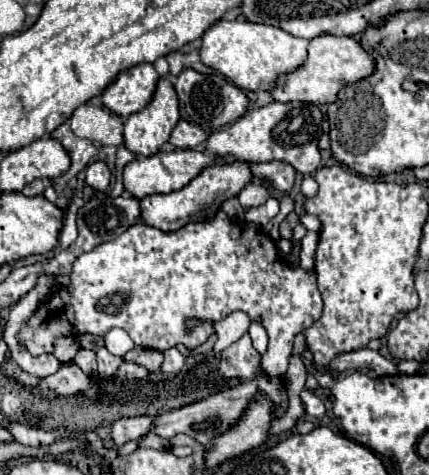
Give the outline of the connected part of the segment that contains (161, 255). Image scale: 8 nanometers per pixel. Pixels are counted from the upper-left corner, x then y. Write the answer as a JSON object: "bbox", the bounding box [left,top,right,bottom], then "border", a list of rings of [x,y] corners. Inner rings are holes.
{"bbox":[16,210,322,376],"border":[[[218,210],[216,216],[210,220],[192,222],[168,234],[146,224],[134,224],[112,242],[100,244],[92,252],[78,256],[70,274],[70,286],[50,294],[50,300],[44,300],[44,304],[40,304],[32,312],[24,328],[18,332],[16,340],[20,346],[26,346],[32,356],[40,356],[52,354],[54,344],[60,336],[104,336],[112,328],[122,328],[128,332],[138,348],[168,350],[178,344],[196,348],[204,344],[206,338],[212,334],[212,322],[226,318],[234,310],[246,312],[252,320],[262,320],[270,338],[268,350],[262,360],[262,370],[268,376],[284,376],[294,336],[320,318],[322,298],[316,286],[314,272],[284,266],[276,252],[276,244],[264,232],[260,232],[252,224],[230,222],[230,218],[222,210]],[[188,318],[200,318],[202,326],[194,332],[186,332],[184,322]]]}

